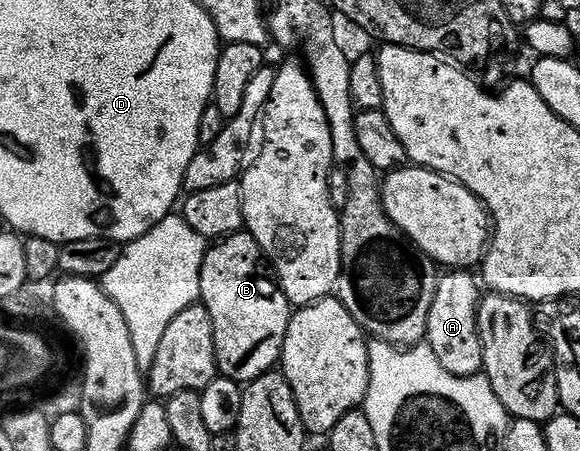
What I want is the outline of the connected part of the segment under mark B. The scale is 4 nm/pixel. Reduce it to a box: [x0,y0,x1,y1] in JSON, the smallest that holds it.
[199,232,291,383]

